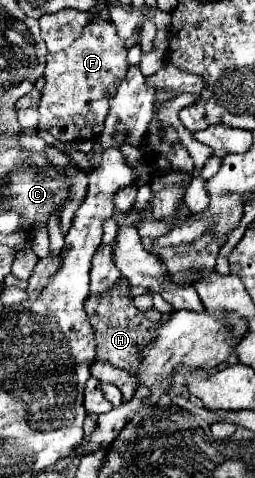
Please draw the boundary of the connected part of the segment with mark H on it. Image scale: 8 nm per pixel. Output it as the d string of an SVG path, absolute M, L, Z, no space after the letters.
M122 277L118 285L104 293L104 295L90 295L86 299L86 313L88 321L96 333L96 361L100 363L110 363L118 369L124 369L132 373L138 367L138 353L150 345L150 341L156 339L158 329L160 329L160 313L156 309L152 311L138 311L132 295L130 295L130 283Z

